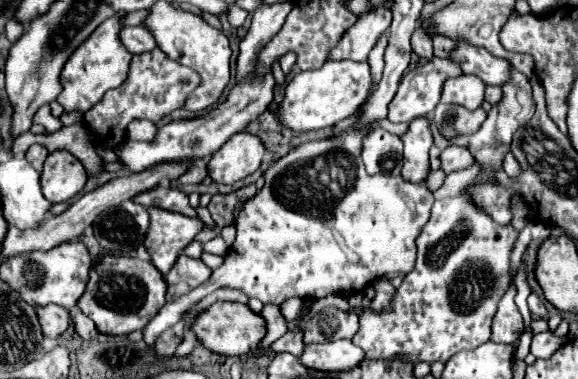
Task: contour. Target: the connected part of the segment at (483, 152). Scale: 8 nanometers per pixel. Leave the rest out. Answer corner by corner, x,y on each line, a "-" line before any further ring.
512,69
512,79
506,85
502,85
502,91
504,91
504,99
500,103
506,103
506,105
492,107
490,109
490,117
484,121
484,125
480,127
480,131
476,131
474,135
456,135
456,137
452,137
452,143
464,145
464,147
468,147
472,151
472,155
476,157
476,161
484,167
484,175
488,175
488,177
494,177
494,171
498,167
502,167
502,157
504,157
504,153
510,147
514,131
518,127
526,125
532,119
534,109
536,109
528,77
522,75
522,73
518,73
516,69

